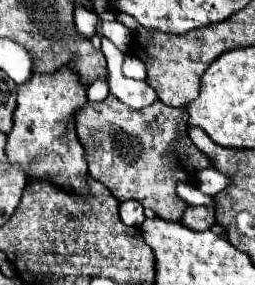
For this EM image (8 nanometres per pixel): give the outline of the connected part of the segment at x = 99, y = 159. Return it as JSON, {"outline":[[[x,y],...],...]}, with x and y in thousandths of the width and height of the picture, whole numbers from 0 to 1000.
{"outline":[[[427,337],[412,358],[341,358],[341,372],[325,372],[294,407],[302,477],[341,533],[333,561],[349,575],[349,611],[373,632],[404,639],[467,709],[537,702],[561,716],[561,730],[608,737],[624,765],[663,779],[702,779],[733,716],[694,695],[686,653],[702,639],[733,639],[757,653],[773,646],[765,618],[780,596],[796,596],[796,533],[773,526],[757,498],[733,484],[733,386],[718,386],[718,456],[702,456],[702,414],[694,414],[694,456],[616,449],[624,442],[616,428],[624,428],[616,393],[600,393],[592,379],[522,386],[482,358],[467,358],[451,337]]]}

